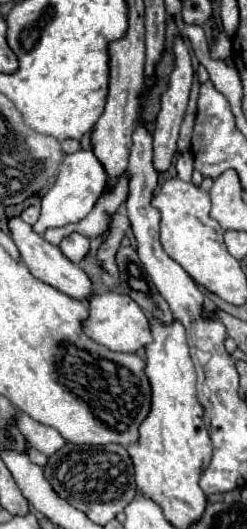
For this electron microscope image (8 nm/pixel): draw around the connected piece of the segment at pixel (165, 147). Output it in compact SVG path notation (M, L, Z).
M181 35L175 37L173 51L175 51L175 69L169 75L169 89L161 95L161 109L159 109L159 115L157 115L157 121L155 121L155 133L153 133L153 149L155 149L153 163L155 163L157 171L165 171L173 161L173 155L177 151L179 127L181 127L181 121L183 121L183 113L185 113L185 107L187 107L187 101L189 101L189 89L191 89L191 81L193 81L193 67L191 67L189 49L187 49Z

